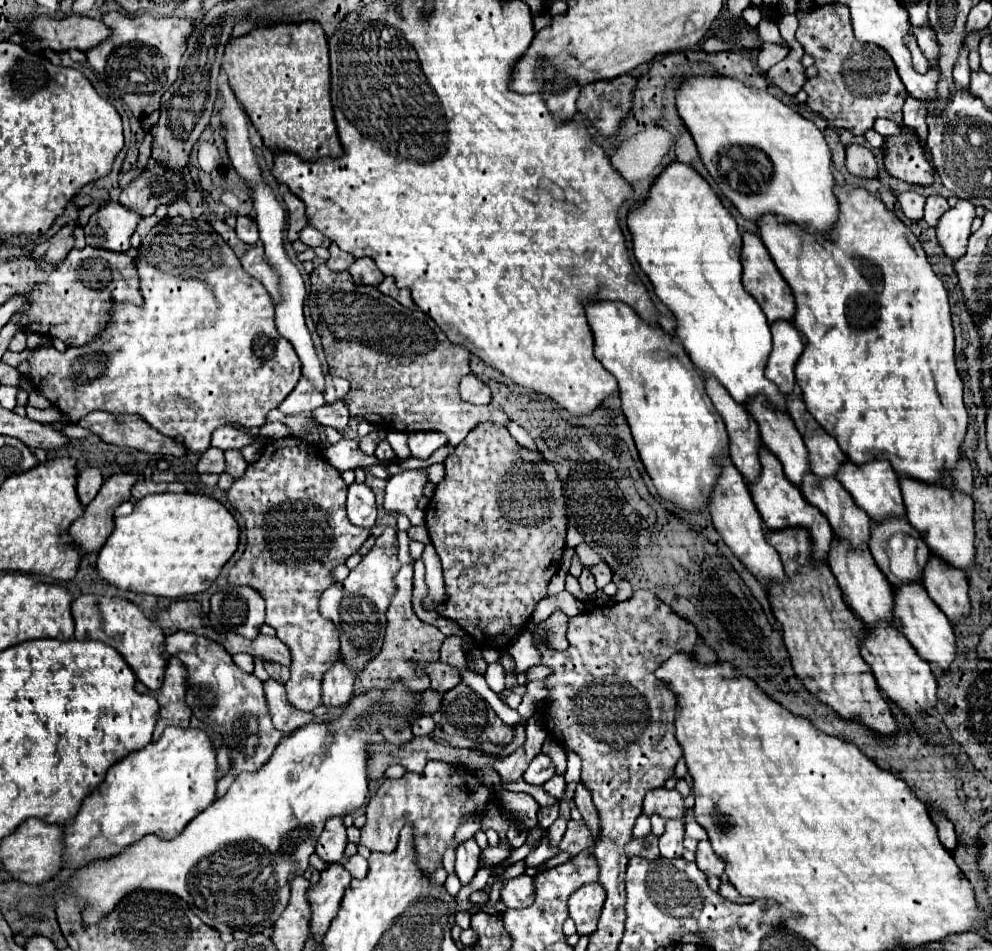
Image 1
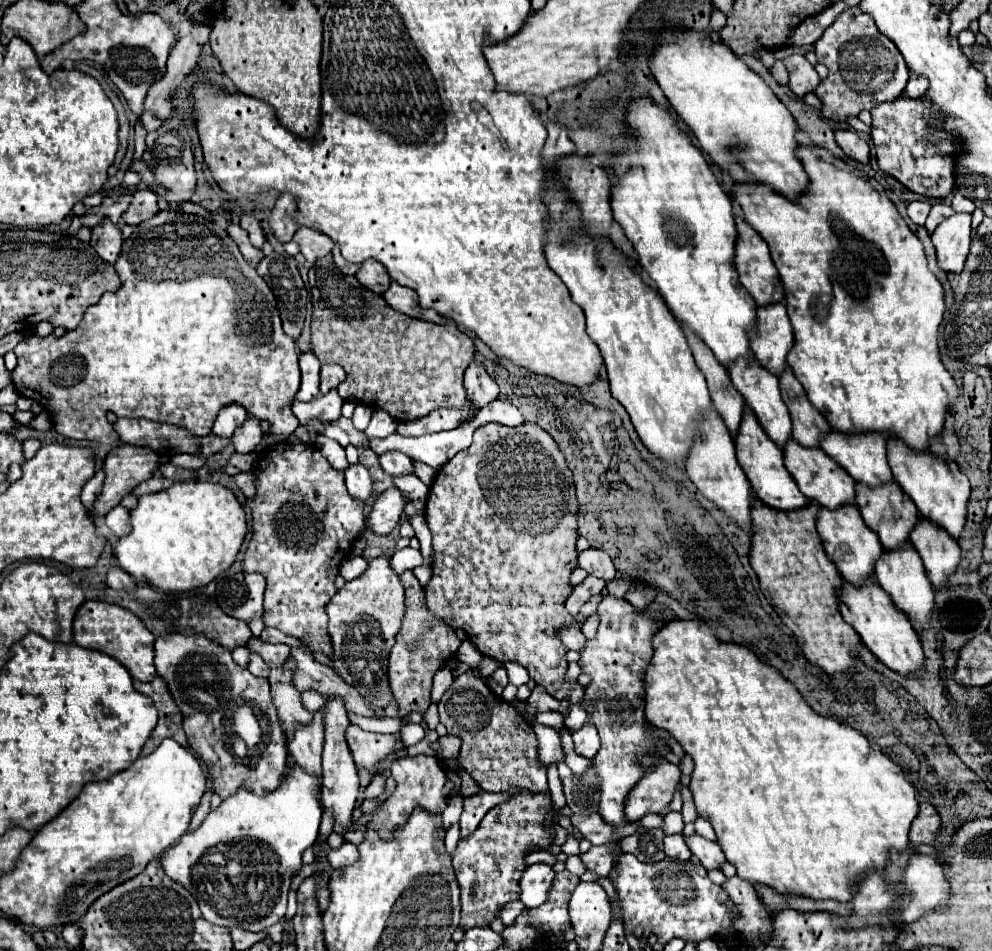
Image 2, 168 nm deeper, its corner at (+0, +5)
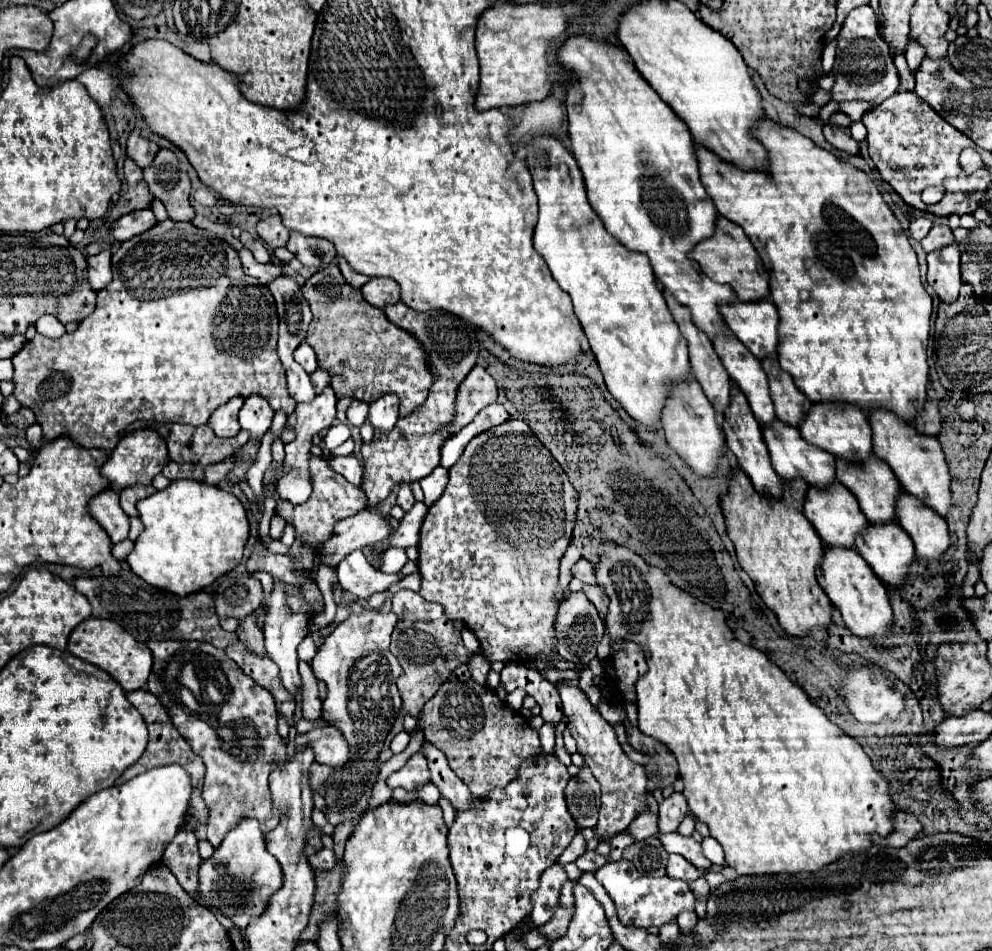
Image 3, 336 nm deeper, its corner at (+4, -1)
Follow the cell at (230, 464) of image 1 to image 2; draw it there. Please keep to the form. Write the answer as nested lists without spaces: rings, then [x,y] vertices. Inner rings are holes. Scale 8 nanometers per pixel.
[[[248,415],[248,419],[232,435],[232,445],[236,447],[236,453],[252,453],[262,441],[262,435],[264,431],[260,429],[260,419]]]

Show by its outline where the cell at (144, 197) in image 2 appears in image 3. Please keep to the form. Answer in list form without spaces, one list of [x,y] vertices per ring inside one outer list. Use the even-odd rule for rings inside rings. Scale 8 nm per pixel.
[[[140,209],[140,211],[132,211],[120,219],[116,219],[110,227],[112,227],[112,235],[118,243],[144,233],[146,229],[150,229],[156,223],[156,217],[152,213],[152,209]]]

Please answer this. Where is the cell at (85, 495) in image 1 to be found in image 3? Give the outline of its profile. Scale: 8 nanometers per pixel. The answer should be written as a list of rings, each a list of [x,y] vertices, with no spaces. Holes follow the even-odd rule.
[[[112,489],[100,491],[88,503],[88,513],[102,525],[112,543],[118,543],[128,537],[128,517],[118,503],[118,493]]]

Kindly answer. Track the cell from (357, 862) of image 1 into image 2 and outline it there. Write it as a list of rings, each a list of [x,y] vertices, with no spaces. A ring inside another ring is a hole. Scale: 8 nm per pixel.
[[[344,843],[338,849],[330,849],[327,859],[334,869],[336,867],[344,867],[344,865],[352,865],[352,861],[356,861],[356,845]]]

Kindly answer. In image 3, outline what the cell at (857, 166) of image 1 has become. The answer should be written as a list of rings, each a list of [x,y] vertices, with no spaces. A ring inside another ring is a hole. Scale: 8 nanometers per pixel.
[[[824,125],[824,137],[830,145],[834,145],[836,149],[848,153],[848,155],[860,155],[860,147],[858,143],[850,137],[848,131],[840,129],[840,127],[834,127],[834,125]]]

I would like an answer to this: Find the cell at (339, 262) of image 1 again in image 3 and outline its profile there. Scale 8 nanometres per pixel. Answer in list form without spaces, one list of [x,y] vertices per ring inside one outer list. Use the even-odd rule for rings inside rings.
[[[338,257],[338,267],[340,267],[340,271],[342,271],[344,279],[346,279],[352,287],[362,287],[362,285],[368,281],[368,277],[364,277],[364,275],[360,275],[360,273],[352,271],[352,269],[350,269],[350,265],[344,261],[344,257]]]

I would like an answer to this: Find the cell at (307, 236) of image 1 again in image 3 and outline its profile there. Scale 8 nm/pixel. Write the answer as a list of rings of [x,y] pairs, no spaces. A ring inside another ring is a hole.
[[[296,231],[290,233],[290,241],[286,247],[306,267],[318,267],[320,269],[326,261],[332,261],[336,257],[334,245],[330,241],[316,239],[316,237],[304,237]]]

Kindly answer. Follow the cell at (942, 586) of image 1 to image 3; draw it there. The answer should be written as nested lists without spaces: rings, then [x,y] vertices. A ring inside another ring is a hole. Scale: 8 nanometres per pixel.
[[[902,491],[896,505],[900,527],[912,537],[918,559],[940,559],[950,547],[946,521],[932,509],[918,503],[916,497]]]

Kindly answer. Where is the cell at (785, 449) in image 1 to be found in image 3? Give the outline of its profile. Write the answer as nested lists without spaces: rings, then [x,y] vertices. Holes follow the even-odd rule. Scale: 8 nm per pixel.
[[[734,335],[716,339],[714,349],[730,379],[746,395],[756,421],[762,427],[776,421],[774,403],[768,393],[768,379],[760,361],[738,339],[734,339]]]

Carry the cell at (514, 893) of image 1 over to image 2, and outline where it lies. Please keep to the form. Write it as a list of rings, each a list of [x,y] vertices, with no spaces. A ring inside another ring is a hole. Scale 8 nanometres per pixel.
[[[530,865],[522,879],[520,879],[520,901],[528,907],[528,909],[534,909],[542,903],[548,901],[548,891],[552,887],[552,881],[554,881],[554,871],[550,865]]]

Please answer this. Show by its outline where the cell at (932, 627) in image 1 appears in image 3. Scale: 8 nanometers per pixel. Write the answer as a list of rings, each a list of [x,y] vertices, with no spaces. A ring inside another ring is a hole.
[[[868,525],[868,529],[856,539],[856,551],[864,557],[864,561],[872,567],[876,577],[892,589],[902,589],[906,575],[910,571],[910,565],[914,561],[914,543],[908,537],[908,533],[898,525]]]

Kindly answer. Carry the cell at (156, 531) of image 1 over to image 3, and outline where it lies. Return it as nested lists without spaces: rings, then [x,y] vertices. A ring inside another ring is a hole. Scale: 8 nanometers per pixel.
[[[192,479],[172,481],[164,491],[142,499],[138,503],[138,513],[140,521],[144,523],[144,533],[140,533],[140,537],[134,541],[134,549],[132,553],[128,553],[126,563],[140,579],[150,583],[152,587],[168,589],[170,593],[184,597],[212,585],[220,575],[232,571],[242,559],[242,551],[250,531],[246,509],[238,497],[224,489]]]

